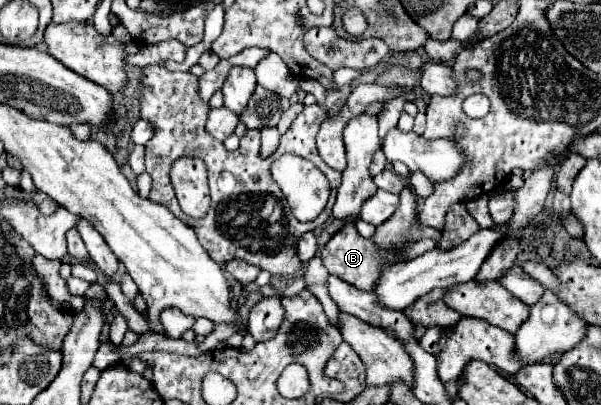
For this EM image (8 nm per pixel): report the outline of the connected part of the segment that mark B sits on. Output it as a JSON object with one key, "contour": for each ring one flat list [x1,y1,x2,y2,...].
{"contour":[[349,220,335,236,331,236,331,240,323,246,323,250,319,252,321,260,323,260,323,266,329,270,329,274,335,274,337,278,353,284,355,288,361,288,361,290,371,290,375,280,379,278,379,250,377,246,363,238,357,228,355,228,355,222]]}

